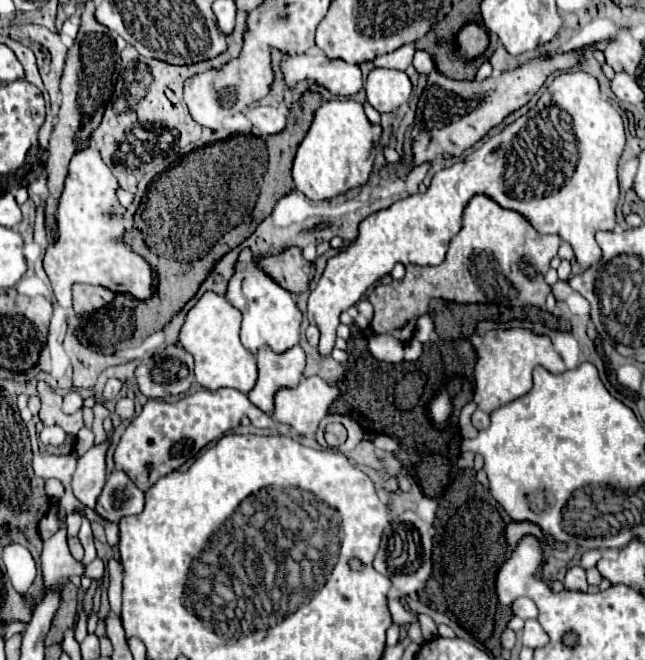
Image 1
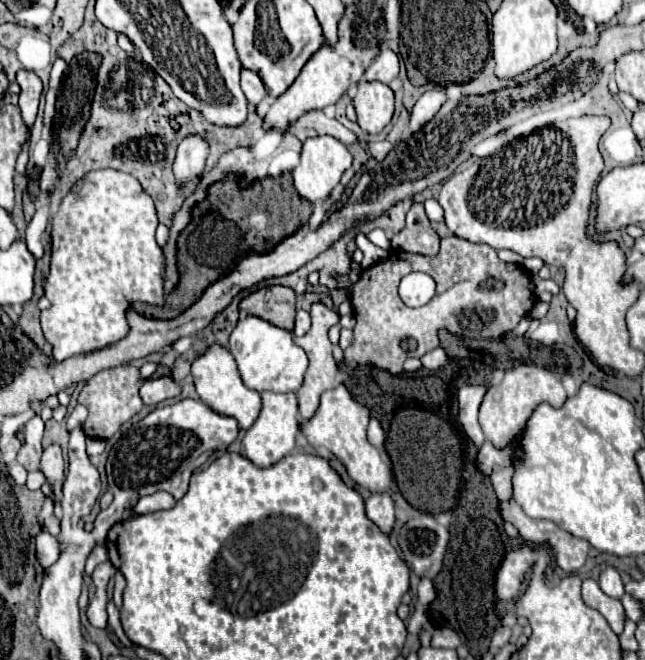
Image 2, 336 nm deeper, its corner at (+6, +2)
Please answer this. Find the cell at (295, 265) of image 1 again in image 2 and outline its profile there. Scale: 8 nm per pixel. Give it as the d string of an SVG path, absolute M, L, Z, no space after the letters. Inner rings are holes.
M280 285L258 289L240 303L240 309L246 315L260 317L286 331L294 329L294 315L296 315L294 307L296 307L296 293Z

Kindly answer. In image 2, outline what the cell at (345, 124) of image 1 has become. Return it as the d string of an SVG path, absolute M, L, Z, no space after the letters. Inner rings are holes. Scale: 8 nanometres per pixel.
M330 135L306 139L304 147L302 147L300 165L292 173L294 175L294 187L296 187L298 195L310 203L326 199L330 195L330 191L338 185L338 181L340 181L342 173L348 169L348 165L352 165L352 155L350 155L348 147L344 147L340 141L332 139Z

